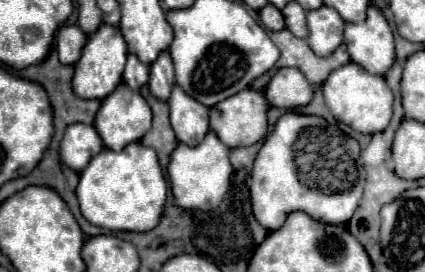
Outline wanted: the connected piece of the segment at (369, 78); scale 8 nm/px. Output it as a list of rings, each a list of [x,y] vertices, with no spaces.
[[[348,62],[348,64],[336,68],[328,76],[328,80],[322,84],[322,92],[324,92],[326,106],[334,114],[334,118],[348,124],[356,132],[362,132],[362,134],[382,132],[392,118],[392,100],[394,98],[392,98],[390,88],[386,86],[384,78],[368,74],[362,66],[358,66],[354,62]]]

